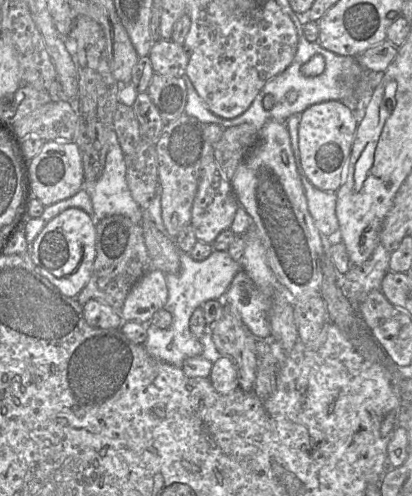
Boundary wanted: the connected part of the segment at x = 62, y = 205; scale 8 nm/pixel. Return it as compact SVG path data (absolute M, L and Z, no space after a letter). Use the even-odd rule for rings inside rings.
M112 130L110 135L109 150L106 156L106 163L102 176L95 183L85 183L84 179L84 187L74 196L46 206L43 214L39 218L30 217L25 226L25 236L27 242L31 245L38 234L52 218L71 207L77 207L84 210L89 215L94 217L96 221L103 220L113 215L122 215L128 217L132 222L137 224L141 224L142 222L143 211L148 211L148 216L157 229L162 232L166 232L166 228L162 219L162 192L160 183L158 183L157 194L153 203L147 210L142 210L133 199L129 190L126 180L126 170L125 154L122 151L116 132Z

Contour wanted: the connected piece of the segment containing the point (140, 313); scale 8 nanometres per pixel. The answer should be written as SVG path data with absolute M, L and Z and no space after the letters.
M151 269L132 287L120 312L123 322L149 323L168 300L166 274Z

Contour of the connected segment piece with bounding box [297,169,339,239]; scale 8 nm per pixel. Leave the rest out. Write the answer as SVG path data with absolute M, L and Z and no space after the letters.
M297 169L304 187L308 210L314 224L325 239L337 237L339 223L336 216L336 192L325 192L316 188L304 175L303 169Z

